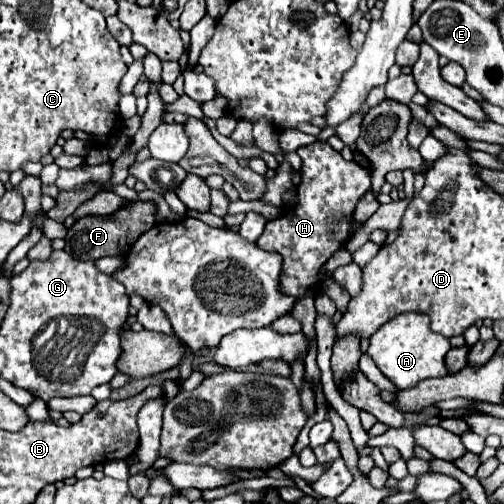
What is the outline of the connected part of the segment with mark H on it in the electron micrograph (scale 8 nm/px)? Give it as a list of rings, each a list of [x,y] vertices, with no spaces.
[[[323,141],[299,147],[297,153],[303,159],[297,203],[291,205],[283,217],[265,225],[257,245],[265,251],[277,251],[283,257],[281,291],[303,297],[307,291],[315,291],[319,267],[349,239],[355,205],[361,195],[371,189],[371,171],[355,161],[345,161],[341,153]]]

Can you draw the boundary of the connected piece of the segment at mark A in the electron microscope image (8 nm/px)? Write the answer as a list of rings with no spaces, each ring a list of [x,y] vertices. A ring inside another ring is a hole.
[[[401,313],[387,321],[379,331],[371,337],[369,343],[369,355],[379,367],[379,371],[397,385],[397,389],[409,389],[415,387],[423,379],[431,377],[445,377],[445,355],[451,349],[449,339],[431,331],[429,317],[421,313]]]

